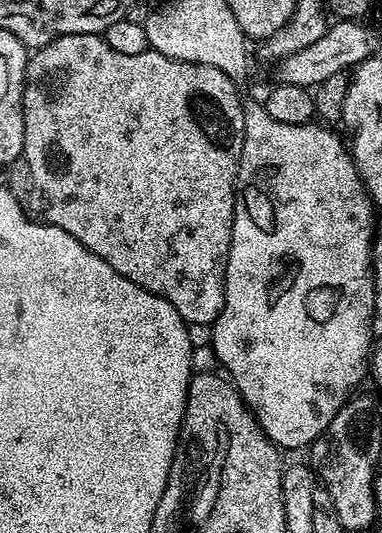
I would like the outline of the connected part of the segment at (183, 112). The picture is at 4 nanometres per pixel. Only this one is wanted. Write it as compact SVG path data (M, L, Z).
M98 34L89 36L79 36L77 38L59 38L53 44L45 48L34 51L27 60L27 80L23 83L23 152L22 161L27 163L27 168L31 173L31 184L34 193L39 193L39 198L43 201L42 217L46 219L51 226L61 229L73 240L77 241L93 256L97 256L118 273L126 282L155 295L157 299L167 303L179 314L184 323L195 326L210 327L219 319L219 313L223 310L223 301L225 300L225 288L223 287L223 278L227 275L227 261L229 260L229 248L231 247L231 233L233 232L233 220L235 219L235 184L239 181L239 161L241 160L241 148L243 147L243 133L245 132L245 120L243 111L245 103L239 99L236 83L224 74L216 70L202 66L190 66L187 62L172 62L171 59L163 58L153 49L148 49L143 54L135 57L121 56L115 54L113 48L104 42Z

